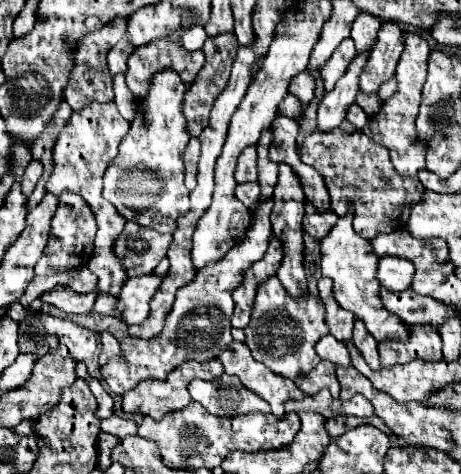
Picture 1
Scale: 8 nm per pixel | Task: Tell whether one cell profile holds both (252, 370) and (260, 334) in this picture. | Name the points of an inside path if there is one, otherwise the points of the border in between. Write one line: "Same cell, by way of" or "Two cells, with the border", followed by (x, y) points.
Two cells, with the border (244, 343), (249, 347), (253, 358), (257, 362), (262, 362), (267, 368), (284, 376), (284, 379), (294, 381)

